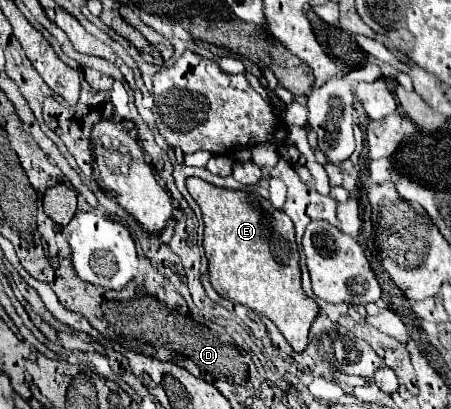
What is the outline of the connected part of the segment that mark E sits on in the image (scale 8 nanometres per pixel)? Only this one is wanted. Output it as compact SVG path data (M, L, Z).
M199 177L187 179L187 191L203 211L203 247L209 259L209 281L213 289L221 297L269 317L287 343L295 351L303 351L319 305L301 289L299 253L291 219L259 193L217 187Z

